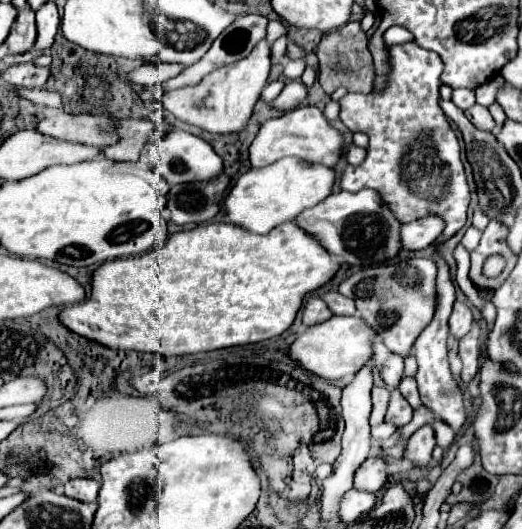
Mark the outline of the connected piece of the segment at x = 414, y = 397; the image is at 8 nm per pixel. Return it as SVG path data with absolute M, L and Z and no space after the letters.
M405 377L405 379L401 381L401 385L399 385L399 391L401 391L401 395L409 401L409 405L411 405L413 409L419 409L421 399L419 399L419 391L417 391L417 383L415 383L415 379Z

